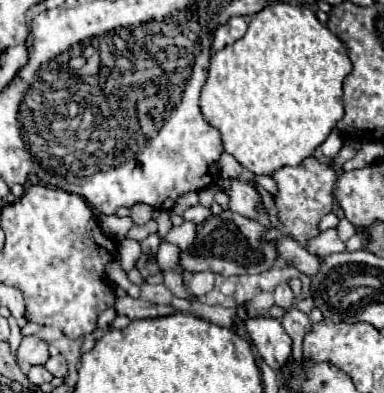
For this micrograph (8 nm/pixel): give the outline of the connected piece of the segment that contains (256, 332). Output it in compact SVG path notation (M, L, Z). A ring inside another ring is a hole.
M248 318L246 330L258 348L260 356L272 370L282 370L290 360L292 340L284 332L280 320L274 318Z

